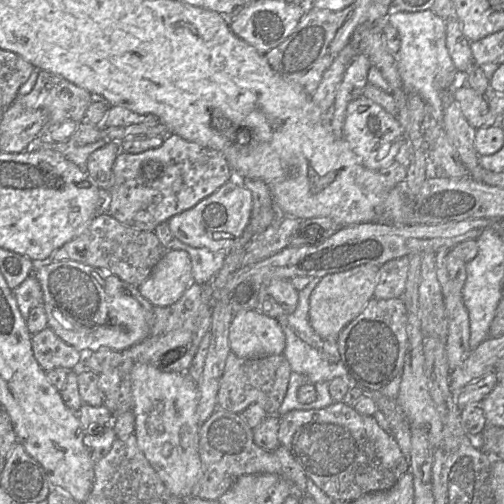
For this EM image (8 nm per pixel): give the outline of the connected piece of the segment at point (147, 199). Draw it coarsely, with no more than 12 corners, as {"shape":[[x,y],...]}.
{"shape":[[169,134],[121,151],[108,213],[154,231],[235,178],[219,151]]}

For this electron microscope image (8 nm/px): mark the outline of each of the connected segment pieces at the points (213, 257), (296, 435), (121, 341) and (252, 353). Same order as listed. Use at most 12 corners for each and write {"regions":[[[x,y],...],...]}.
{"regions":[[[174,238],[165,251],[186,251],[192,281],[210,283],[226,251],[194,248]],[[333,402],[278,439],[333,501],[390,489],[409,461],[374,416]],[[107,270],[33,271],[47,326],[77,351],[125,350],[153,305]],[[256,309],[234,314],[230,350],[242,358],[282,354],[285,334]]]}

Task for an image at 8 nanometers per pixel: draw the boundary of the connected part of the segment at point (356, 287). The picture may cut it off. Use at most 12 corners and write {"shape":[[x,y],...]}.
{"shape":[[380,266],[325,275],[308,318],[323,339],[341,330],[374,297]]}

